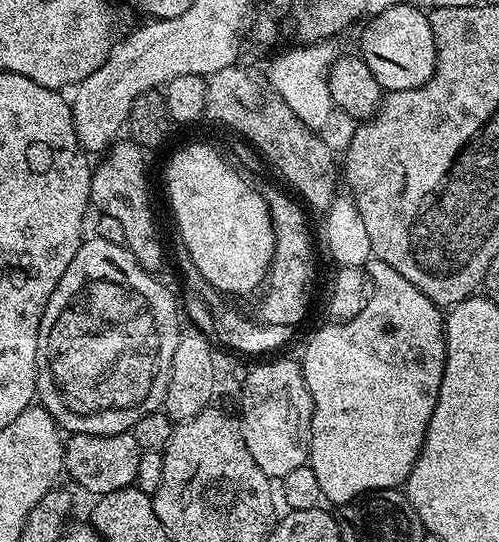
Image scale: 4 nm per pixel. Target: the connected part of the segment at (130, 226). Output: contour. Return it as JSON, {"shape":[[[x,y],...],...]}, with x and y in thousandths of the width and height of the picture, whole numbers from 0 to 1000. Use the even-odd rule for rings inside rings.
{"shape":[[[236,260],[202,288],[204,303],[186,310],[180,327],[180,373],[202,395],[240,408],[248,423],[244,448],[273,474],[273,482],[291,500],[323,502],[325,441],[317,435],[317,411],[309,406],[309,389],[301,384],[301,338],[293,332],[293,293],[287,273],[267,260]]]}

